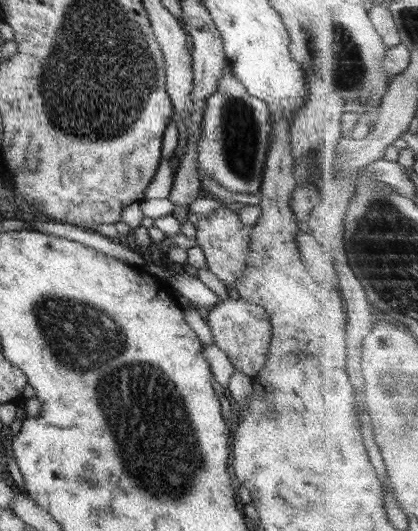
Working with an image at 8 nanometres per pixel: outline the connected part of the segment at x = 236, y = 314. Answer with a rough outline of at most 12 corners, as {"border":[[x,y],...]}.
{"border":[[226,299],[204,312],[213,344],[255,379],[267,364],[265,310]]}

